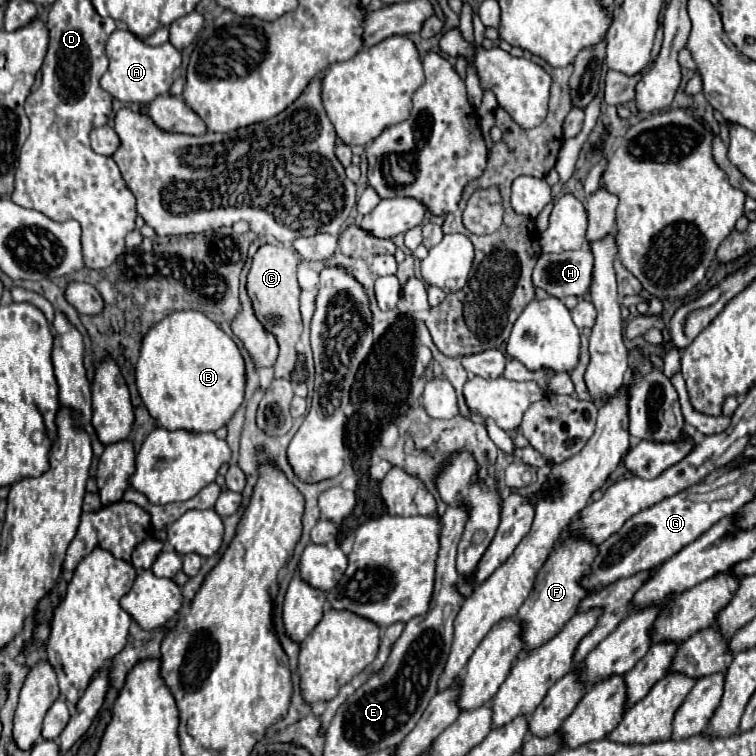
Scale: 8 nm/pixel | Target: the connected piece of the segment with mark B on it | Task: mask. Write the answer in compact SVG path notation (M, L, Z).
M173 311L153 327L149 327L147 335L141 341L139 361L135 365L135 383L137 391L149 411L149 415L157 421L159 427L171 431L217 431L227 425L231 415L243 403L245 393L245 363L239 353L235 341L223 333L223 329L213 323L207 315L199 311Z

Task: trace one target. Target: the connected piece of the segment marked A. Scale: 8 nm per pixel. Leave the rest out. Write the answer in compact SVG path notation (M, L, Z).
M113 31L107 41L109 69L101 77L101 87L115 99L123 103L147 105L157 95L167 95L175 81L175 71L181 65L181 53L171 45L163 43L159 47L149 47L137 39L131 31Z

